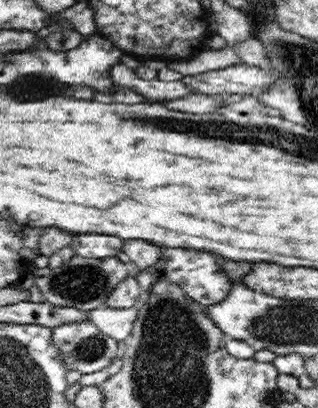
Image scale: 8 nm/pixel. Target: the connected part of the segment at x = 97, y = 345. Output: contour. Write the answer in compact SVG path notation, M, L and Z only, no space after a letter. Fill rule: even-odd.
M88 318L57 326L51 329L51 333L56 352L63 358L67 371L76 370L82 374L90 374L101 371L115 362L118 341L104 334Z

